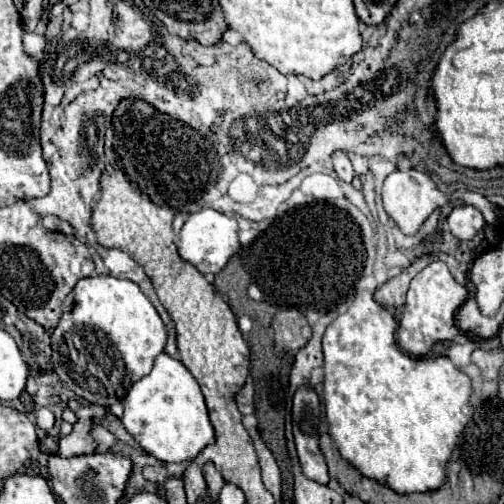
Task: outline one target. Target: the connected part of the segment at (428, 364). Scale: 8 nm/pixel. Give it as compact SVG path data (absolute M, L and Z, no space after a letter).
M371 291L357 293L349 309L325 329L323 400L329 435L341 457L363 477L383 483L401 495L437 491L445 481L445 467L457 445L457 437L471 419L471 409L467 405L471 379L447 357L415 359L403 353L395 343L395 329L397 323L393 315L373 301Z

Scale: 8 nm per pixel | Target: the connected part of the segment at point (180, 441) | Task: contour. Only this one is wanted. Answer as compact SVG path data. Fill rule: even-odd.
M161 353L155 359L149 375L133 383L125 397L121 421L139 447L163 463L191 461L215 441L199 383L179 359L169 357L167 353Z

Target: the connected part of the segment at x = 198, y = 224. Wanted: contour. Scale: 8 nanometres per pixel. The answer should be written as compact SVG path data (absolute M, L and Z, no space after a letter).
M203 209L189 215L179 231L179 243L177 243L179 255L191 265L195 265L203 275L219 273L227 265L227 261L239 251L239 247L241 243L237 237L235 217L227 217L215 209Z

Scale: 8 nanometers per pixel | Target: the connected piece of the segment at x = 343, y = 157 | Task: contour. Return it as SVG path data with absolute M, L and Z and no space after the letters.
M335 151L331 155L331 161L333 161L333 167L335 167L335 173L345 181L345 183L351 183L355 171L351 167L351 159L349 159L349 153L345 151Z

